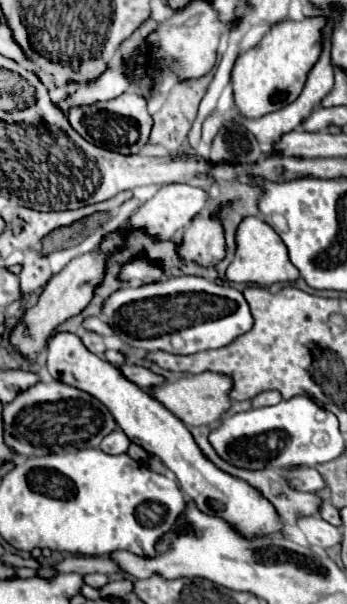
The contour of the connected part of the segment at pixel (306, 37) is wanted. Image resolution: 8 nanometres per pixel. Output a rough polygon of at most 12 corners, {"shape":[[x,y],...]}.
{"shape":[[323,17],[281,21],[231,71],[235,107],[263,117],[299,97]]}

